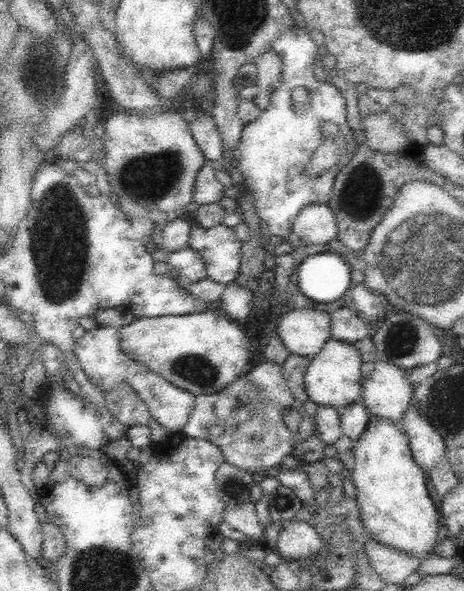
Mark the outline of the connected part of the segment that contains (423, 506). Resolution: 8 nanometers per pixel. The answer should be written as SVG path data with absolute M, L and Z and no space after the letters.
M370 415L369 425L363 435L356 440L352 452L355 456L354 466L350 469L351 479L356 487L356 501L361 521L367 529L369 538L381 546L401 552L416 559L426 558L438 545L440 511L431 500L425 484L425 471L415 463L405 432L398 423L384 421L376 415Z

